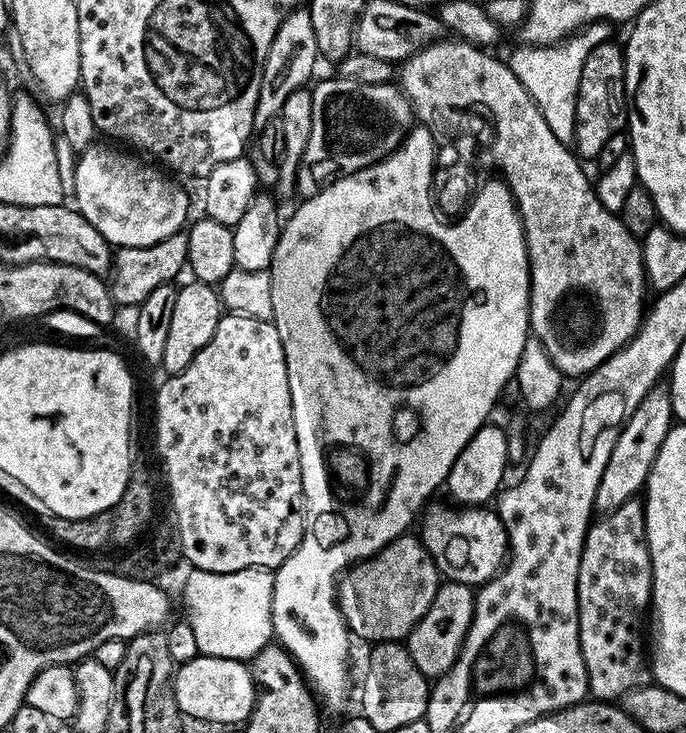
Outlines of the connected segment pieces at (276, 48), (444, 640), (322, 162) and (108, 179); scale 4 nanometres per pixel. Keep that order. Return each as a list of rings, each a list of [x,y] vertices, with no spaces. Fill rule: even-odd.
[[[307,7],[293,8],[282,26],[278,26],[278,34],[274,34],[274,42],[270,42],[270,50],[266,54],[262,86],[258,86],[258,102],[254,106],[253,129],[264,128],[268,120],[279,117],[282,106],[286,106],[286,98],[309,83],[307,80],[315,70],[319,56],[318,42],[314,42],[314,22],[310,20]]]
[[[453,580],[441,583],[429,609],[406,637],[406,647],[414,666],[429,678],[444,676],[454,666],[462,650],[462,642],[470,630],[470,622],[476,605],[476,592],[471,584],[459,584]]]
[[[333,78],[322,81],[317,88],[313,87],[311,94],[314,98],[314,126],[310,126],[310,142],[306,142],[296,175],[296,190],[301,197],[318,194],[324,188],[332,187],[335,180],[343,180],[355,172],[363,172],[372,164],[380,163],[401,147],[408,133],[413,131],[413,106],[395,83],[370,86],[366,82]]]
[[[93,146],[79,153],[74,178],[74,207],[106,238],[106,242],[117,249],[154,246],[162,238],[170,238],[189,223],[188,196],[179,188],[175,179],[169,178],[159,167],[151,163],[139,164],[135,155],[124,152],[111,152],[108,148]]]

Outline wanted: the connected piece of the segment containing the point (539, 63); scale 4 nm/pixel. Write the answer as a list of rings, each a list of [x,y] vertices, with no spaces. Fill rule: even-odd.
[[[608,22],[587,24],[558,44],[525,43],[524,48],[514,49],[512,57],[507,57],[508,69],[516,75],[518,82],[522,82],[538,110],[542,110],[542,118],[546,118],[546,126],[550,126],[558,142],[571,145],[574,141],[574,114],[578,102],[578,82],[582,82],[582,66],[594,46],[613,39],[612,31],[613,25]]]

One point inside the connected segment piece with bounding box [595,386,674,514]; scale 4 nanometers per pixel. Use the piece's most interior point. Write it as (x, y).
(633, 456)

